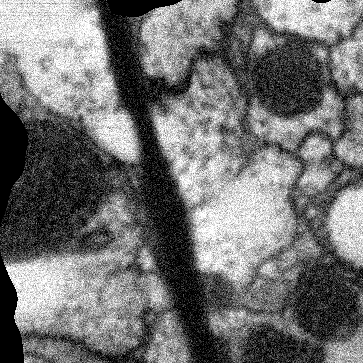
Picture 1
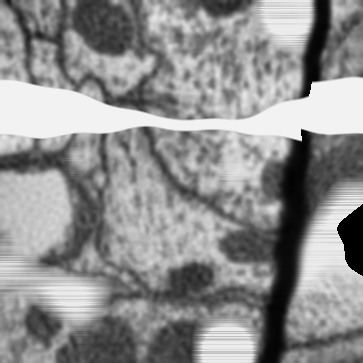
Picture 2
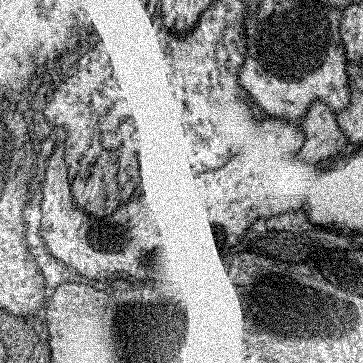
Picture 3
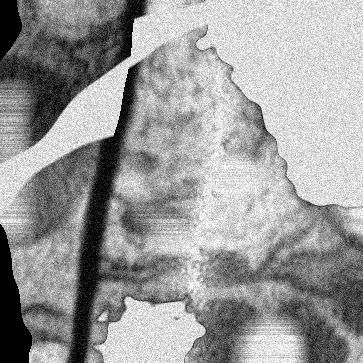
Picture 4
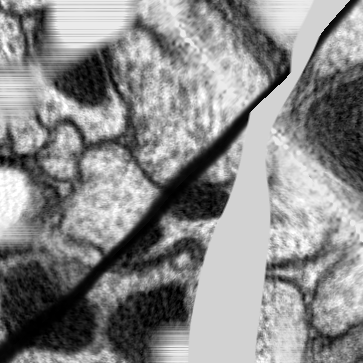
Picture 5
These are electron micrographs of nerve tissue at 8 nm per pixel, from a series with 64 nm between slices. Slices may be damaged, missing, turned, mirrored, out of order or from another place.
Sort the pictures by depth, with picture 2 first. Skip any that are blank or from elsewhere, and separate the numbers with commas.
2, 4, 3, 5, 1

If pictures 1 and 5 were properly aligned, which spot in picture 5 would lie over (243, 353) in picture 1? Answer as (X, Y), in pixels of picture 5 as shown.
(94, 319)

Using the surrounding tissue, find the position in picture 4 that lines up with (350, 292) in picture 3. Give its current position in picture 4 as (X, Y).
(349, 329)

